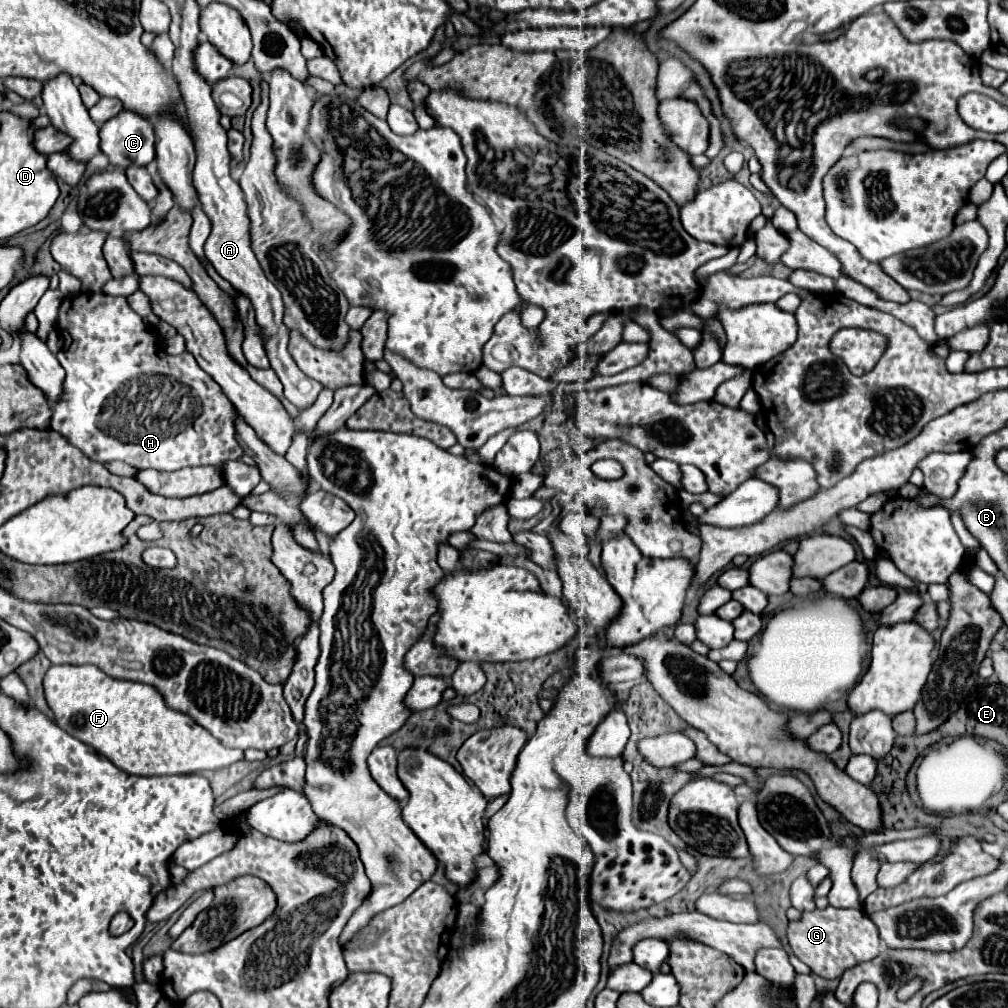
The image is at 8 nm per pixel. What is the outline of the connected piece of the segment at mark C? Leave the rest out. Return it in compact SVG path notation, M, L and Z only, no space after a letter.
M120 111L116 117L108 119L100 129L100 151L110 157L110 163L126 169L130 165L148 165L154 159L154 127L148 119L134 111Z

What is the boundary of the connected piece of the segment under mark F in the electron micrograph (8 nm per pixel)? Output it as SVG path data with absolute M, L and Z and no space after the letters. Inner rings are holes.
M52 665L44 677L48 707L58 727L94 747L132 775L180 775L228 767L244 759L242 749L224 747L190 715L166 705L156 687L112 679L94 665Z

